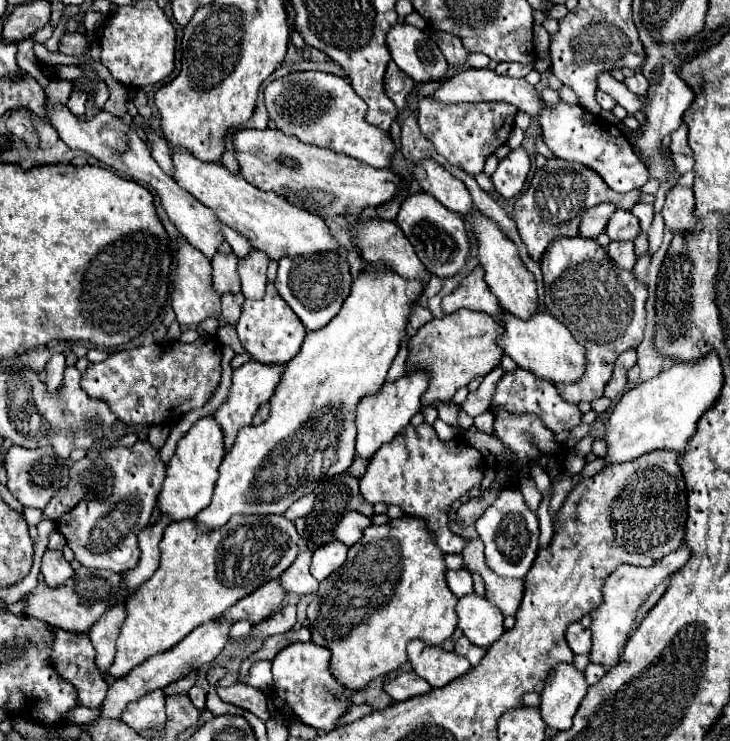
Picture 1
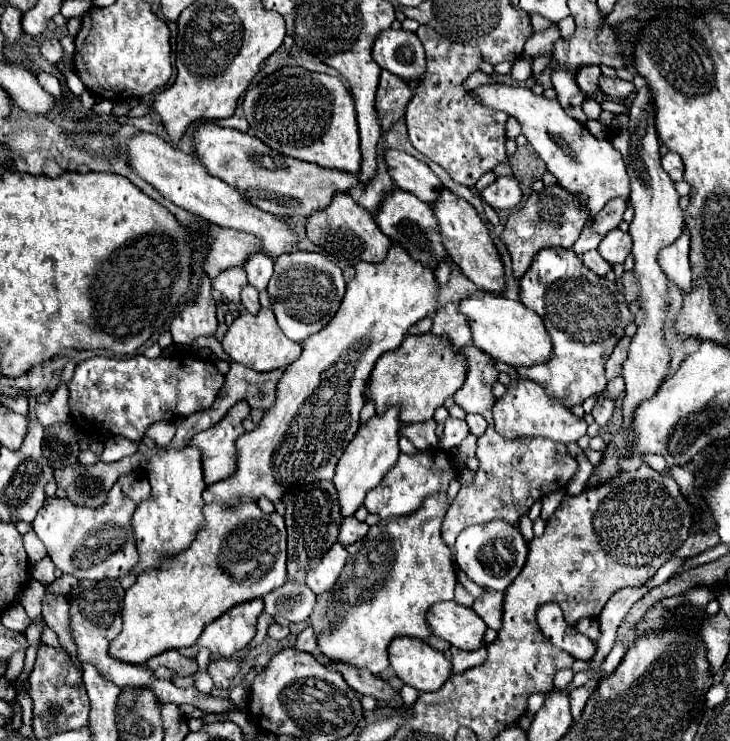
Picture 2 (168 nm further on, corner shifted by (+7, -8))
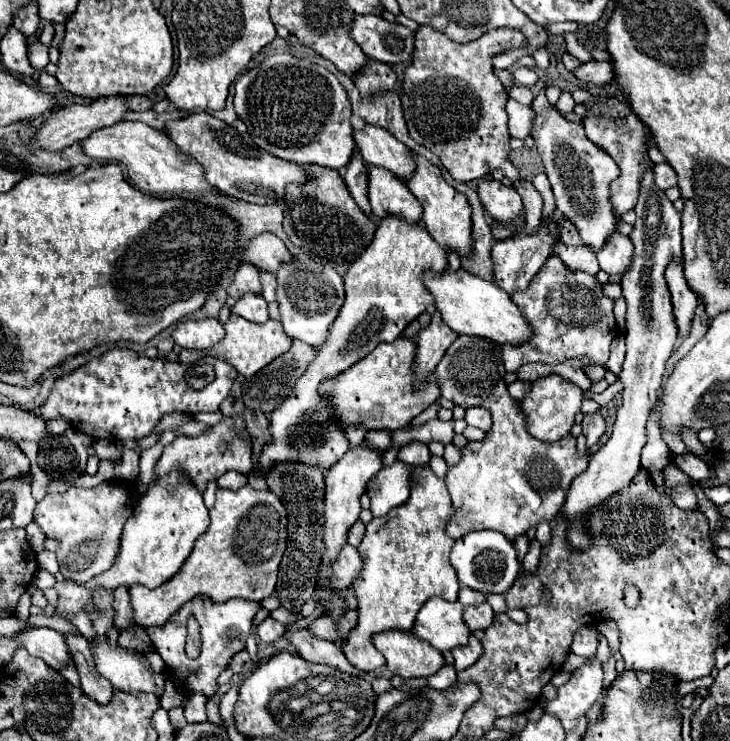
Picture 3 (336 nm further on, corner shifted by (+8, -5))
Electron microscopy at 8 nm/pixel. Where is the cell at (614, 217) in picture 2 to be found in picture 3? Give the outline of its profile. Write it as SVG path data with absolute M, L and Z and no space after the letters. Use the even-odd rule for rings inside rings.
M606 99L602 105L596 103L586 103L588 107L588 117L584 117L584 129L590 141L594 141L596 145L600 145L620 167L620 177L616 181L612 181L610 185L610 201L612 201L612 209L616 209L616 217L624 215L626 211L634 209L636 199L638 199L638 189L640 189L640 179L644 175L644 171L648 169L646 163L646 125L640 123L640 119L632 113L632 109L628 107L628 103L620 101L620 99Z

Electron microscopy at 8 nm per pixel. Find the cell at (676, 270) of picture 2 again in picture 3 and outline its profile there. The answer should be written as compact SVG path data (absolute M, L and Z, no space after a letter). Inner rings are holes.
M682 259L672 261L666 269L666 281L672 293L672 305L674 305L674 317L678 325L678 341L684 341L688 337L688 329L694 317L694 309L698 305L698 297L692 293L684 279L684 269L682 269Z

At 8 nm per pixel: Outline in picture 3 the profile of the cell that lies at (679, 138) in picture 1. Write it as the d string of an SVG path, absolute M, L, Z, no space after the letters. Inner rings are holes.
M666 161L654 165L654 173L656 173L656 185L658 185L662 191L666 191L668 187L674 187L676 181L678 181L676 171L674 171L672 167L668 167Z

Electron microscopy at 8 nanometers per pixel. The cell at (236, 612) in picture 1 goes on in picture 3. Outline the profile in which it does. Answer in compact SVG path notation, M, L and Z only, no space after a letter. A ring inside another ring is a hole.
M196 597L192 601L188 601L188 605L182 605L182 609L176 611L176 615L172 615L172 621L168 621L164 627L150 627L146 629L156 651L160 653L160 657L166 663L166 675L168 679L172 679L176 685L182 683L186 685L192 693L202 691L206 695L214 695L218 685L216 685L216 677L228 667L230 659L242 651L246 647L246 637L252 629L252 617L258 613L260 603L256 601L226 601L226 603L212 603L208 599ZM188 617L196 617L196 621L200 623L200 655L196 659L188 659L184 653L184 645L186 645L186 621Z

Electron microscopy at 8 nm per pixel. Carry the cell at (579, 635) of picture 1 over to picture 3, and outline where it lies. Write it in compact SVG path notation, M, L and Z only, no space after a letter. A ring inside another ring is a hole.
M582 627L576 631L576 637L572 641L572 653L580 657L592 657L598 647L598 633L592 627Z

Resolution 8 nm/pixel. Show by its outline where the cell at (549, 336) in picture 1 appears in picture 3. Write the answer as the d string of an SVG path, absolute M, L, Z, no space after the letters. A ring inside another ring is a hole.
M464 269L456 273L444 271L442 275L426 273L424 285L432 291L436 299L436 307L442 313L442 319L458 333L458 335L474 335L496 341L498 345L520 345L532 339L532 329L524 313L516 307L508 293L504 293L496 283L488 283Z

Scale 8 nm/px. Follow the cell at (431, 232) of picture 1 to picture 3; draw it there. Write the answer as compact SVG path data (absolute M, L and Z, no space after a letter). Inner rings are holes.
M368 165L368 197L370 197L372 213L378 219L396 215L408 223L422 221L420 201L412 195L406 183L400 181L394 173Z

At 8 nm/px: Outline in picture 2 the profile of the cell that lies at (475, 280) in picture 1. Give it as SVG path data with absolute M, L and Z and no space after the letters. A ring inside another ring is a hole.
M451 302L437 310L437 314L433 316L431 332L439 338L447 338L453 348L471 344L469 322L465 320L465 316L461 316L461 312L457 312L457 302Z

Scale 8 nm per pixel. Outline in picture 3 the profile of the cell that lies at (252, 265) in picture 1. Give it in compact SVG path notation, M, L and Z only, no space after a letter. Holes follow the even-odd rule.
M246 293L234 307L232 307L232 313L248 319L248 321L254 321L254 323L264 323L268 321L268 309L266 309L266 301L262 295L252 295L252 293Z

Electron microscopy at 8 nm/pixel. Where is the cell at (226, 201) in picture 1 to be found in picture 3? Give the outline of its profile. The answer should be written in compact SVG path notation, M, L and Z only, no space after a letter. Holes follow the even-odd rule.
M120 121L112 127L102 127L94 131L90 137L80 141L84 147L84 153L102 159L102 161L114 161L114 163L124 163L130 171L132 183L150 195L162 195L162 197L172 197L178 193L190 193L194 197L206 197L206 195L218 195L218 189L212 189L204 177L204 169L192 161L188 155L180 155L180 149L172 143L172 139L162 133L152 129L146 123L140 121Z

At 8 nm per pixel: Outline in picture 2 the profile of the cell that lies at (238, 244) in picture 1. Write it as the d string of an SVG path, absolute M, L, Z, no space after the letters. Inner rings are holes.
M257 254L249 258L249 264L245 264L245 272L249 276L249 284L261 292L267 288L273 274L273 260L267 254Z

